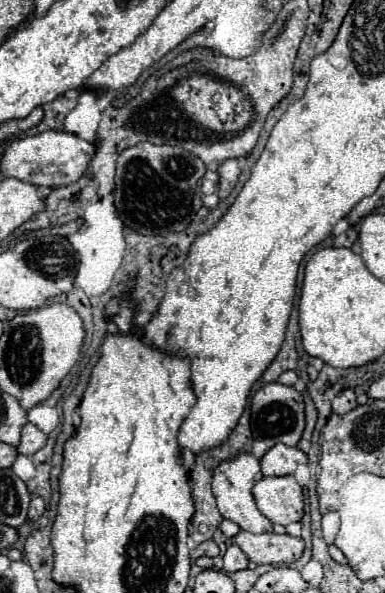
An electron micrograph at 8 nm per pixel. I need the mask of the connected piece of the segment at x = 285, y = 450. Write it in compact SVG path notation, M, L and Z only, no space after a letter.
M275 444L261 458L261 472L263 476L285 476L285 474L293 474L299 464L307 464L305 452L285 444Z

